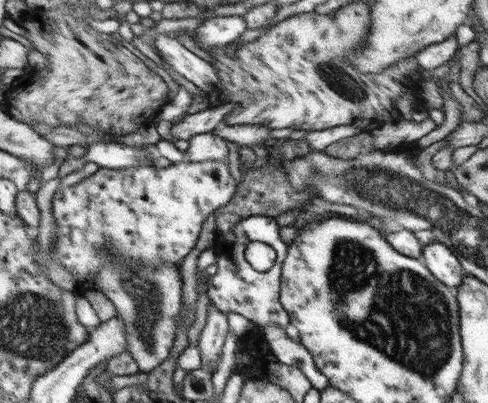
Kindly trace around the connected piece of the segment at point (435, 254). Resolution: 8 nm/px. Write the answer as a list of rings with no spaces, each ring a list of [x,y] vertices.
[[[433,241],[422,249],[424,264],[441,282],[445,282],[450,288],[462,285],[461,260],[456,263],[456,255],[450,251],[449,246]]]

